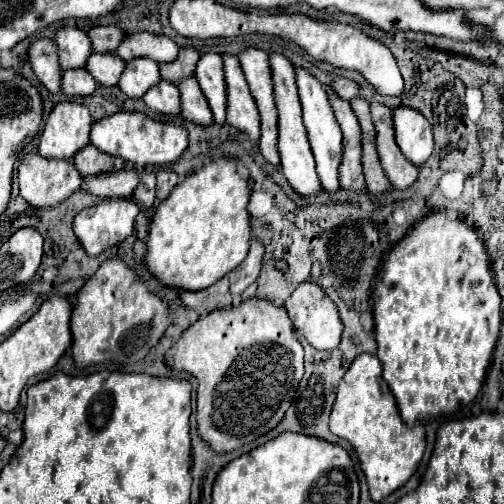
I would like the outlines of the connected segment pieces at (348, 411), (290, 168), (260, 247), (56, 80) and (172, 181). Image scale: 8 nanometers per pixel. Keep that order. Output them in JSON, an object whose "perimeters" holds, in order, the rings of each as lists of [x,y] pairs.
{"perimeters":[[[[360,354],[340,380],[330,414],[330,432],[348,440],[358,452],[370,496],[376,502],[408,482],[426,450],[424,426],[418,422],[410,428],[402,422],[394,396],[382,380],[382,364],[374,354]]],[[[270,52],[268,54],[270,70],[272,70],[272,84],[274,84],[274,102],[278,108],[278,154],[280,154],[280,166],[282,174],[290,182],[290,186],[302,194],[302,196],[312,196],[322,190],[322,184],[316,176],[314,170],[314,160],[312,160],[312,150],[308,144],[308,136],[304,132],[304,124],[300,120],[300,98],[296,96],[296,80],[292,76],[292,64],[286,56]]],[[[252,238],[248,258],[228,274],[232,296],[240,296],[252,282],[256,282],[256,278],[260,276],[260,270],[262,270],[262,260],[264,260],[264,244],[260,244],[260,240]]],[[[38,38],[30,44],[26,52],[26,62],[30,64],[36,80],[48,92],[60,92],[60,72],[62,68],[56,64],[56,48],[48,38]]],[[[158,170],[156,172],[156,202],[154,202],[154,206],[158,206],[162,200],[166,200],[176,184],[178,184],[178,176],[174,172]]]]}

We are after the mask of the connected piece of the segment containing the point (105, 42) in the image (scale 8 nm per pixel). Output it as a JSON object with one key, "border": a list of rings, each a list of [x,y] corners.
{"border":[[[94,26],[86,30],[94,52],[114,52],[124,38],[124,32],[116,26]]]}

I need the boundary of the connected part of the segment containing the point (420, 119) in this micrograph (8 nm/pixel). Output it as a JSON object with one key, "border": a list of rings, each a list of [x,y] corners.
{"border":[[[400,106],[392,110],[392,126],[402,154],[416,166],[424,164],[434,148],[430,122],[420,112]]]}

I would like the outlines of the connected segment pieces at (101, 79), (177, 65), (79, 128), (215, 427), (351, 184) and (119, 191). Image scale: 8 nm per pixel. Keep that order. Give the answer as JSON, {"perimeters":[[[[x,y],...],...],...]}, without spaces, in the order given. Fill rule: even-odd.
{"perimeters":[[[[92,54],[84,68],[92,74],[92,78],[102,86],[116,86],[118,78],[124,70],[124,60],[120,60],[116,54]]],[[[192,46],[180,48],[174,62],[158,64],[160,66],[160,78],[176,84],[176,80],[182,80],[184,76],[192,76],[192,70],[196,66],[196,56],[200,56]]],[[[58,102],[46,124],[44,124],[44,130],[42,130],[42,136],[40,136],[40,144],[38,144],[38,154],[44,156],[44,158],[62,158],[62,160],[70,160],[80,148],[84,148],[90,140],[88,140],[88,134],[90,134],[90,128],[92,128],[92,116],[90,116],[90,110],[80,104],[80,102]]],[[[250,298],[238,306],[200,316],[198,322],[182,332],[180,340],[164,356],[168,368],[186,370],[198,380],[198,434],[216,452],[238,450],[240,446],[278,426],[302,380],[302,358],[304,350],[296,338],[294,324],[286,310],[262,298]],[[238,356],[242,356],[242,364],[234,364]]],[[[328,90],[328,100],[334,110],[336,122],[342,130],[342,160],[340,160],[340,186],[350,190],[366,190],[360,172],[360,126],[352,114],[350,102]]],[[[118,170],[118,172],[104,172],[96,176],[82,178],[82,192],[100,196],[100,198],[114,198],[114,196],[132,196],[132,190],[138,184],[136,170]]]]}

